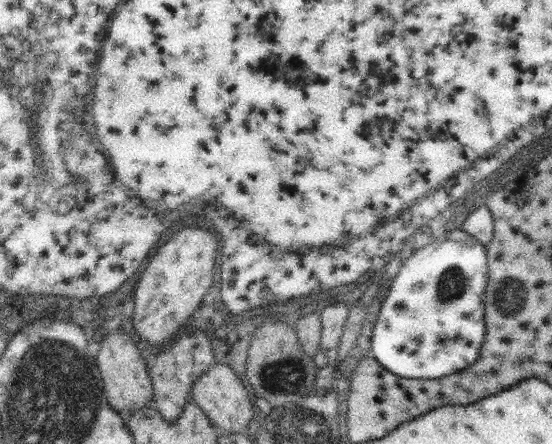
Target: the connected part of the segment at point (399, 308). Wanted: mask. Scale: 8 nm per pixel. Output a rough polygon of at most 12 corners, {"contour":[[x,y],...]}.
{"contour":[[449,230],[399,268],[371,334],[401,378],[479,358],[485,246]]}

